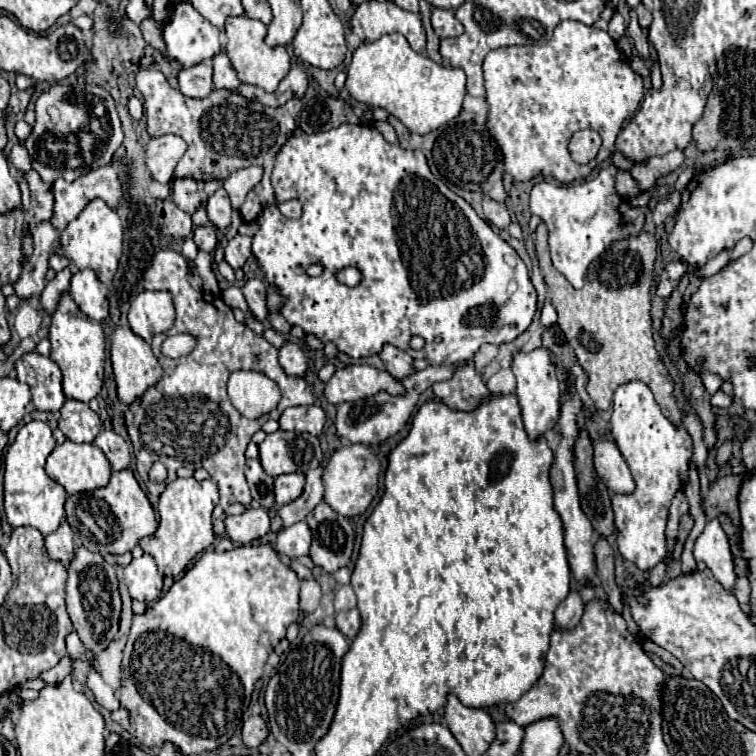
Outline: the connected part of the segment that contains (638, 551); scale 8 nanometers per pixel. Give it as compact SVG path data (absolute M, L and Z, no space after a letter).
M631 381L615 391L611 435L623 453L635 481L635 491L629 495L613 495L615 527L619 553L645 571L653 569L667 555L665 527L669 521L669 505L677 491L687 483L691 437L685 429L675 429L657 407L651 389L641 381Z

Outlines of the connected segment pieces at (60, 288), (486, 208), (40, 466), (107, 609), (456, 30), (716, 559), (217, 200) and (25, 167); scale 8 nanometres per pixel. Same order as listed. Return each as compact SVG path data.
M65 267L63 271L59 271L59 273L55 275L55 279L51 279L51 281L45 285L45 289L43 289L43 293L41 293L41 303L43 303L43 309L45 309L47 313L53 313L53 311L57 309L57 303L59 303L61 295L69 289L71 275L73 275L71 269Z
M483 197L483 215L497 229L507 229L509 223L511 223L511 217L509 217L509 211L507 211L505 203L497 203L489 197Z
M31 421L19 429L15 443L9 447L5 457L5 513L11 527L29 525L39 529L43 535L57 531L65 517L65 489L47 477L45 459L55 449L57 441L51 429L43 421Z
M75 547L75 557L67 565L67 613L83 645L93 653L107 649L119 629L121 597L117 591L115 567L109 565L99 553L85 547Z
M433 9L431 23L433 23L435 33L437 33L441 39L457 37L457 35L461 35L461 33L465 31L465 29L461 27L459 19L455 17L455 11L451 11L451 9Z
M714 518L707 523L705 531L697 537L695 541L693 555L697 562L706 564L713 577L727 589L733 591L737 583L737 573L735 573L735 563L733 563L733 553L727 543L727 535L721 529L719 521Z
M223 187L217 189L209 197L209 201L207 201L207 217L219 229L227 229L231 225L231 203L229 203L229 195L227 195L227 191Z
M15 145L13 149L11 149L11 161L13 161L13 167L17 169L17 171L31 171L33 167L31 167L31 159L29 159L29 153L25 151L25 147L21 147L21 145Z

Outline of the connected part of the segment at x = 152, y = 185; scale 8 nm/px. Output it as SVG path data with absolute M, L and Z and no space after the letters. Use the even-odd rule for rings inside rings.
M149 181L149 193L151 193L151 197L155 197L155 199L167 199L169 197L169 185L161 185L161 183L157 183L157 181Z

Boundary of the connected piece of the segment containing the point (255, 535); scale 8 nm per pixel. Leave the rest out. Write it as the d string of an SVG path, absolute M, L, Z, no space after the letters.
M249 507L237 517L227 517L225 529L231 541L241 545L251 543L269 533L269 513L263 507L259 509Z

